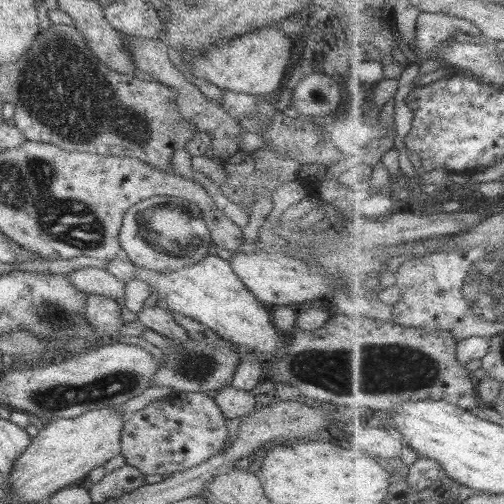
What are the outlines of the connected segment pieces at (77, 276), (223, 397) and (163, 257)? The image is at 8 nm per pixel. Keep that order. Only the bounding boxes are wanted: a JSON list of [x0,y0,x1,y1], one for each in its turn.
[[67,267,126,301],[211,385,256,419],[119,196,212,272]]

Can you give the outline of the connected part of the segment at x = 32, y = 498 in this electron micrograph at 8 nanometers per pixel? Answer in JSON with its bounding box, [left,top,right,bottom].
[7,407,124,503]

